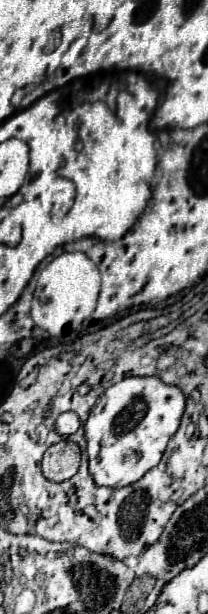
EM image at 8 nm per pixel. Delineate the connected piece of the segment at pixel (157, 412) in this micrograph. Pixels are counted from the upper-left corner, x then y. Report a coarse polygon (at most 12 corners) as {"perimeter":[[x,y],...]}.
{"perimeter":[[156,376],[110,386],[84,426],[96,486],[162,460],[184,394]]}

